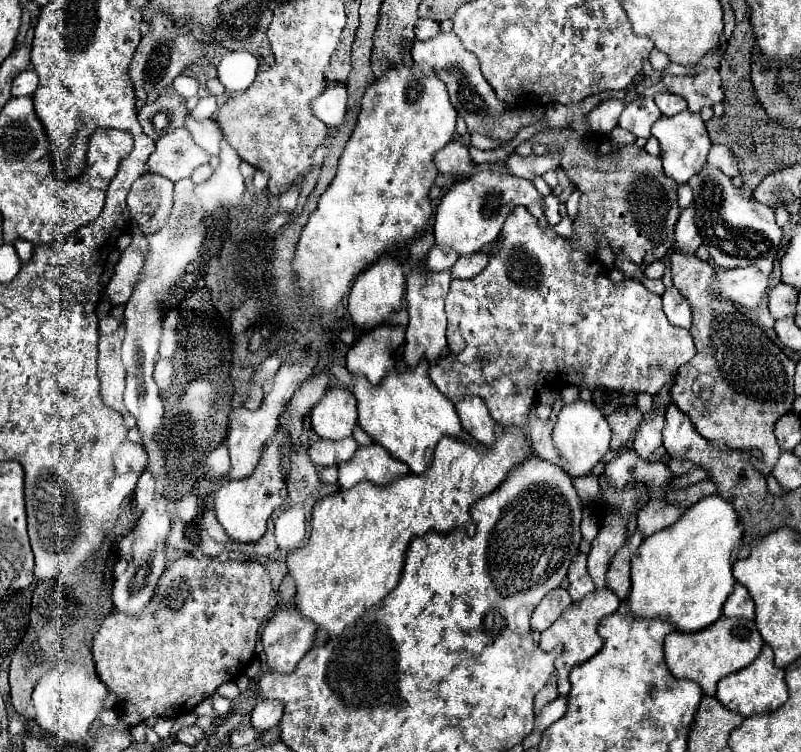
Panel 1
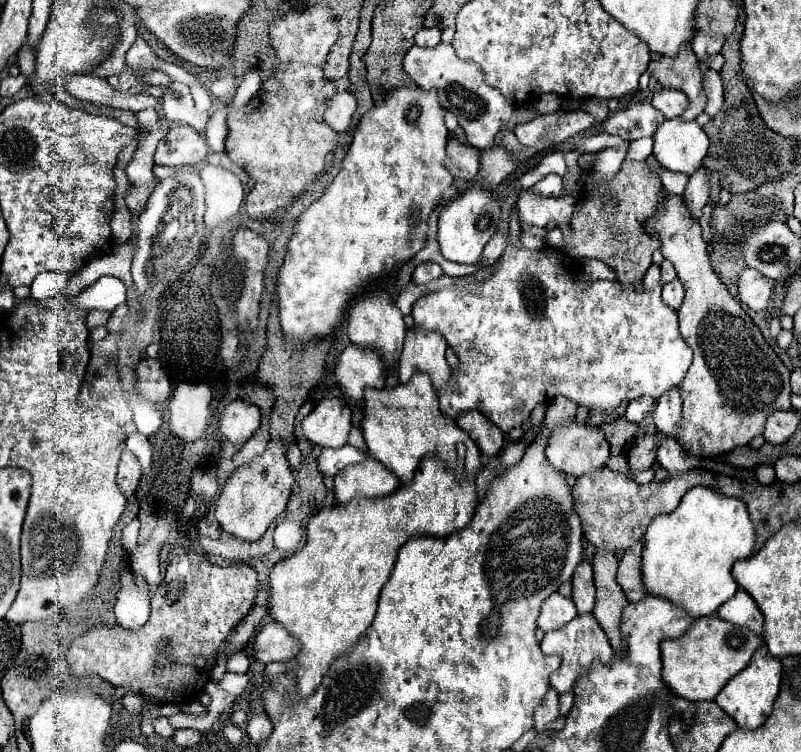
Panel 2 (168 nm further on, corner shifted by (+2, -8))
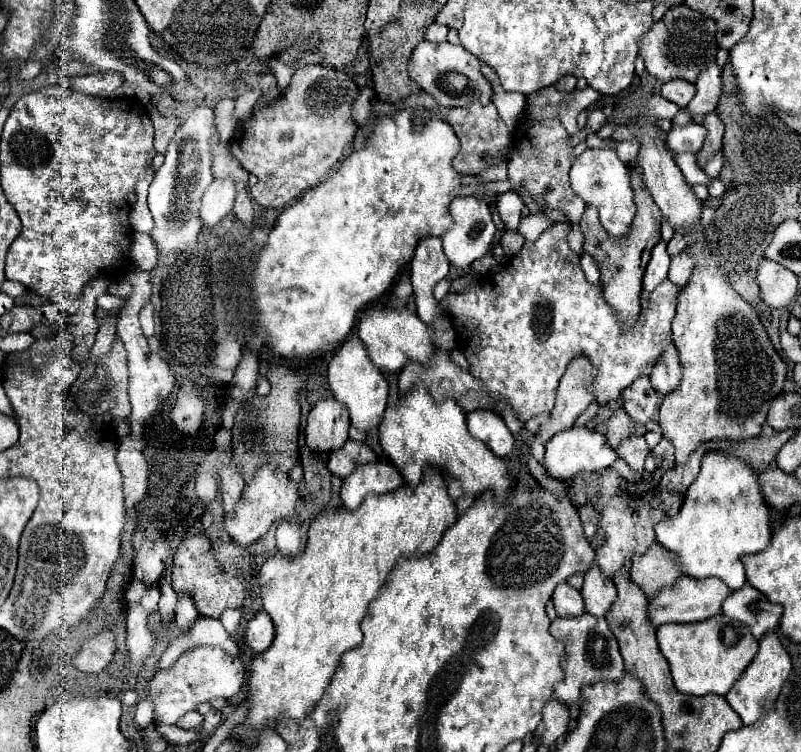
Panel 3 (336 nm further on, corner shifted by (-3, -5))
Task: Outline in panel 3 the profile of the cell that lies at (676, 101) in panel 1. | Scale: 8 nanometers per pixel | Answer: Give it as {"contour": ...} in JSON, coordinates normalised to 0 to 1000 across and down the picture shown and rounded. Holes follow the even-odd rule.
{"contour":[[[841,105],[841,108],[834,108],[826,113],[826,129],[844,137],[846,142],[856,142],[861,137],[861,132],[866,129],[866,124],[869,124],[869,116],[851,105]]]}

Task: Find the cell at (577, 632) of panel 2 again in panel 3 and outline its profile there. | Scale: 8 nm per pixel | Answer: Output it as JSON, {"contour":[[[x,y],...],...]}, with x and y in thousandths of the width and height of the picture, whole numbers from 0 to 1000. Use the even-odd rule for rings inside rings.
{"contour":[[[722,818],[717,823],[699,823],[694,820],[687,831],[687,842],[692,850],[702,852],[707,860],[707,879],[702,884],[704,903],[692,911],[692,927],[707,938],[719,938],[724,930],[724,916],[729,911],[744,908],[744,906],[769,906],[779,898],[777,874],[772,866],[772,852],[767,842],[762,839],[754,820],[742,818]]]}

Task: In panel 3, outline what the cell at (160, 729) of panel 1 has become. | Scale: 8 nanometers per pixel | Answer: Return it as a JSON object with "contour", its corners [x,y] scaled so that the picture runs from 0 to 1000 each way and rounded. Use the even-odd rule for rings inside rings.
{"contour":[[[275,860],[237,863],[220,879],[215,890],[195,895],[185,906],[185,924],[192,927],[192,959],[205,964],[220,964],[230,948],[245,943],[245,938],[252,932],[250,927],[290,930],[305,914],[305,906],[307,890],[297,874],[285,871]]]}

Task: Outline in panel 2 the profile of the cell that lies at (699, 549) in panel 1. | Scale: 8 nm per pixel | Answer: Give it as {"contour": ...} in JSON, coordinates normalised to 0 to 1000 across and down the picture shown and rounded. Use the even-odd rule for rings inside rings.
{"contour":[[[865,646],[855,654],[850,670],[828,686],[818,686],[805,707],[803,723],[803,777],[810,790],[828,793],[850,803],[863,819],[888,819],[895,809],[918,793],[920,774],[913,766],[915,747],[935,742],[943,729],[943,699],[935,689],[933,673],[923,662],[910,662],[883,646]]]}

